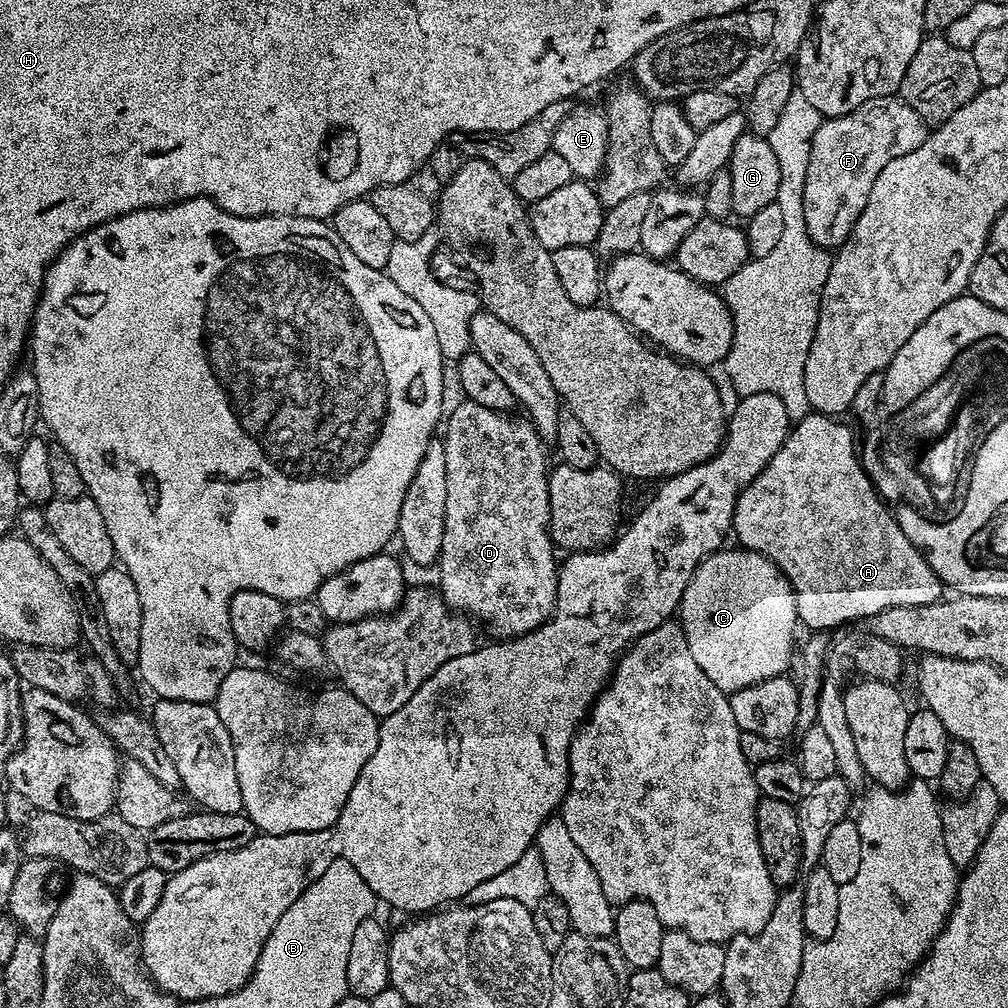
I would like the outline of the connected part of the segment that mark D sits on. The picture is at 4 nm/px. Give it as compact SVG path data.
M461 399L456 409L452 413L447 413L446 424L448 420L448 429L442 433L442 439L444 442L444 453L446 454L446 518L444 519L444 529L442 530L442 550L440 551L440 559L438 561L438 569L440 568L440 585L438 585L438 591L441 596L444 597L444 603L449 608L471 618L473 621L485 624L490 631L493 632L493 637L496 638L511 638L513 636L525 636L528 632L532 632L536 628L541 628L544 624L548 623L552 619L552 612L556 608L556 578L558 575L558 556L554 551L554 545L552 542L552 535L548 533L548 523L550 522L550 490L548 489L548 473L550 471L550 463L544 457L544 448L546 448L545 441L541 440L536 429L532 427L531 423L527 419L521 418L521 420L515 420L514 415L505 414L503 412L496 412L494 409L487 409L486 406L480 406L474 401L468 399Z

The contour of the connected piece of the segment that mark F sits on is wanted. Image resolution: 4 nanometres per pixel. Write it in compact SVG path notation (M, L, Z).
M895 95L874 98L850 114L825 119L812 139L804 187L804 217L812 241L820 248L839 249L854 230L858 214L866 210L874 178L894 158L918 150L929 131L918 110Z

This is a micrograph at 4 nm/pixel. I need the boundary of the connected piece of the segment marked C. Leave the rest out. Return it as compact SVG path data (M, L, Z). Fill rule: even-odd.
M739 546L721 547L719 552L705 558L694 570L690 582L680 599L678 623L686 634L690 654L702 669L702 674L718 686L718 690L734 693L746 690L766 678L783 676L792 660L792 635L798 629L796 603L790 582L780 572L774 561L760 552Z

